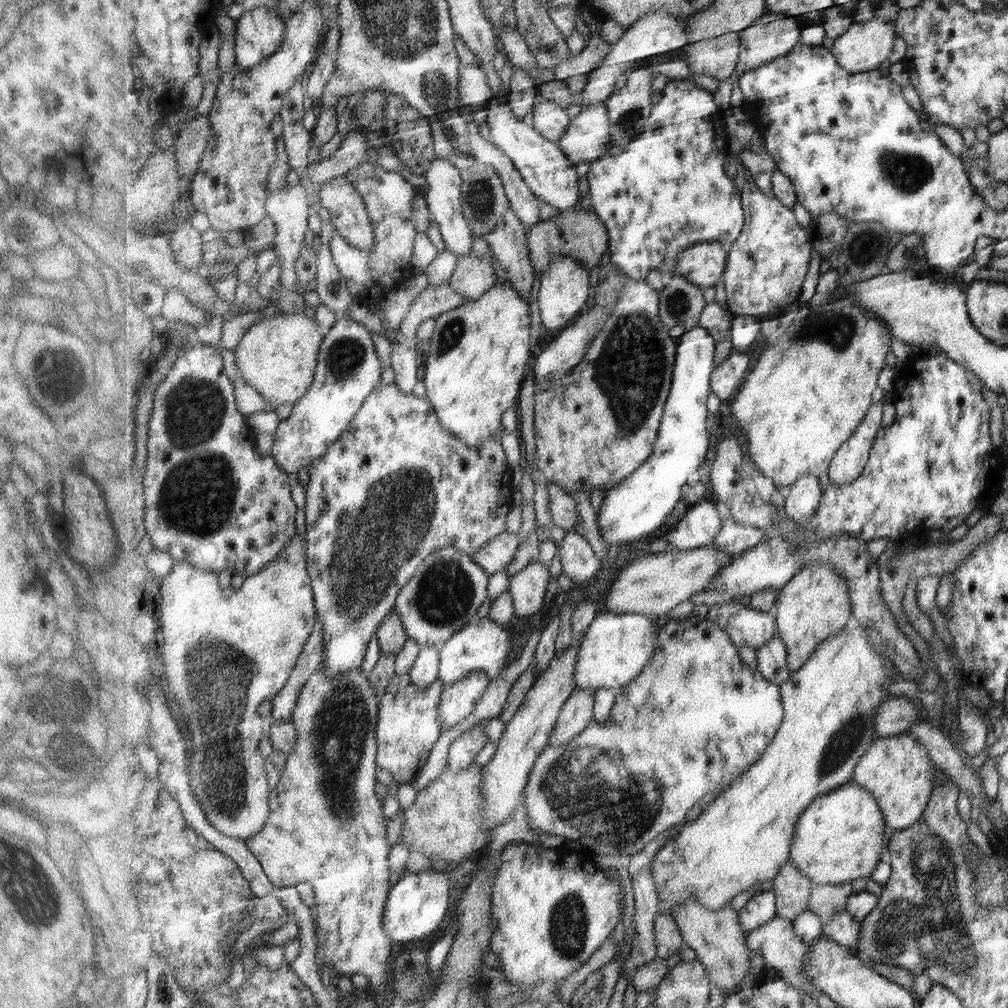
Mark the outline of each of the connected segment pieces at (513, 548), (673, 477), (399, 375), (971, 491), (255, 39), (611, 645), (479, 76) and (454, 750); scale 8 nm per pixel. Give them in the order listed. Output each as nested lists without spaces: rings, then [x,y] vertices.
[[[505,532],[479,552],[475,552],[472,557],[487,571],[487,574],[497,574],[501,570],[505,571],[521,544],[518,534]]]
[[[695,326],[685,334],[677,338],[677,354],[674,366],[674,376],[670,396],[666,403],[664,416],[660,425],[660,432],[655,442],[653,455],[641,466],[631,477],[621,482],[619,486],[611,488],[606,493],[605,502],[599,510],[599,525],[606,542],[631,543],[640,538],[653,534],[657,528],[665,524],[669,514],[677,509],[679,503],[683,502],[686,491],[687,480],[693,472],[699,470],[699,466],[705,462],[705,456],[711,448],[711,436],[708,431],[708,419],[710,410],[708,399],[712,391],[712,374],[715,370],[715,337],[703,326]]]
[[[400,337],[398,343],[394,345],[391,360],[389,360],[395,383],[404,394],[412,394],[415,384],[420,380],[419,358],[417,358],[414,343]]]
[[[937,353],[936,355],[909,358],[898,369],[896,378],[894,379],[894,390],[892,391],[892,403],[895,407],[896,414],[894,421],[890,426],[881,428],[879,430],[877,439],[873,443],[873,450],[871,451],[870,460],[865,471],[861,477],[855,479],[851,483],[839,483],[839,485],[830,482],[829,486],[822,494],[821,504],[817,513],[811,517],[807,523],[797,523],[798,530],[804,531],[809,535],[816,535],[819,541],[823,541],[839,534],[846,533],[850,536],[857,536],[865,541],[873,539],[887,538],[890,544],[901,543],[909,541],[924,542],[931,531],[950,532],[954,528],[961,526],[969,518],[971,512],[982,508],[983,505],[988,504],[992,495],[1001,492],[1005,468],[1007,467],[1005,458],[1000,454],[999,449],[995,448],[993,440],[991,440],[991,432],[989,432],[989,420],[991,420],[991,410],[983,398],[984,382],[973,371],[967,369],[949,358],[947,353]]]
[[[269,5],[249,9],[235,20],[235,68],[249,70],[271,59],[283,46],[287,32],[287,18],[275,13]]]
[[[601,611],[587,630],[577,652],[577,687],[619,689],[634,682],[653,660],[659,631],[655,619],[647,615]]]
[[[479,64],[462,66],[460,73],[459,96],[465,108],[482,108],[496,94],[489,84],[487,73]]]
[[[481,721],[453,741],[450,746],[448,768],[455,771],[467,769],[487,742],[489,737],[485,733],[485,721]]]

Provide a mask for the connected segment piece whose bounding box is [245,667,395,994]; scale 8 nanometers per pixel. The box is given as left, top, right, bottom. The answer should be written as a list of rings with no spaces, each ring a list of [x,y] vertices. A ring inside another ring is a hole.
[[[355,667],[342,675],[326,676],[326,670],[321,668],[314,676],[303,685],[299,699],[297,699],[297,707],[291,718],[293,724],[297,728],[297,745],[285,757],[284,770],[281,773],[279,784],[272,789],[270,794],[270,817],[267,819],[267,826],[260,833],[245,840],[251,852],[260,860],[265,873],[269,875],[272,884],[279,888],[297,887],[303,882],[309,882],[314,887],[316,897],[316,910],[318,918],[316,919],[316,932],[318,937],[318,957],[321,965],[325,964],[332,969],[332,972],[341,975],[362,974],[370,981],[373,989],[383,994],[389,994],[389,982],[391,982],[391,954],[393,954],[394,940],[390,939],[390,935],[385,930],[386,922],[386,905],[390,898],[390,891],[394,888],[391,884],[391,865],[389,865],[389,852],[391,852],[391,844],[387,840],[387,817],[383,811],[384,799],[380,799],[381,788],[377,782],[378,773],[378,742],[377,742],[377,722],[379,722],[379,702],[381,697],[377,696],[375,687],[371,685],[368,676],[364,671]]]

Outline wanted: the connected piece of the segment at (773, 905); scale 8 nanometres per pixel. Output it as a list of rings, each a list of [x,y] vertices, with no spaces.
[[[767,887],[762,893],[754,894],[748,902],[739,907],[738,920],[743,930],[752,932],[773,921],[778,915],[778,899],[776,893]]]

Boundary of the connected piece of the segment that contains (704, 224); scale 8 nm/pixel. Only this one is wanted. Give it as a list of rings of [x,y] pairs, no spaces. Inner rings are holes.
[[[672,79],[657,96],[651,118],[649,118],[649,122],[647,122],[645,126],[643,134],[640,134],[634,141],[631,141],[627,147],[615,147],[615,149],[610,149],[604,157],[592,162],[591,170],[588,174],[591,196],[587,201],[587,205],[599,215],[599,218],[603,219],[603,222],[607,225],[610,238],[610,260],[613,269],[619,268],[619,270],[623,270],[629,278],[635,280],[647,278],[647,274],[649,274],[651,270],[658,270],[674,276],[675,266],[679,264],[677,258],[679,258],[679,254],[683,253],[683,250],[687,250],[693,245],[711,241],[723,242],[727,246],[732,246],[741,236],[746,225],[746,210],[742,203],[742,192],[735,186],[733,178],[729,178],[727,172],[725,172],[725,160],[727,160],[727,156],[731,156],[728,142],[729,135],[724,130],[725,125],[723,123],[723,116],[726,115],[726,112],[727,111],[719,108],[719,98],[715,98],[715,94],[712,93],[711,90],[705,90],[703,86],[684,79]]]

